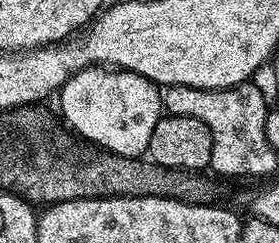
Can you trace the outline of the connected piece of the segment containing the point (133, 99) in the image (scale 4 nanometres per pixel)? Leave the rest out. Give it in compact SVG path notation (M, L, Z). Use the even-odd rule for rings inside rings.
M105 66L85 67L72 75L60 92L62 115L69 130L87 144L126 158L145 156L152 129L164 114L159 84L131 71L107 69Z

